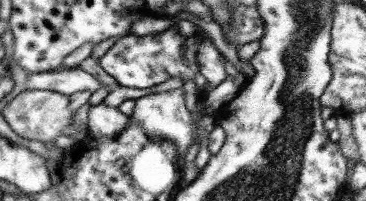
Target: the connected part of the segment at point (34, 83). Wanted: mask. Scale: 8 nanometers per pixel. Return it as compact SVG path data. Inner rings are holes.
M61 68L46 73L30 74L24 91L50 90L70 97L78 91L90 91L94 94L100 88L102 88L100 81L86 71L79 68L67 70Z

